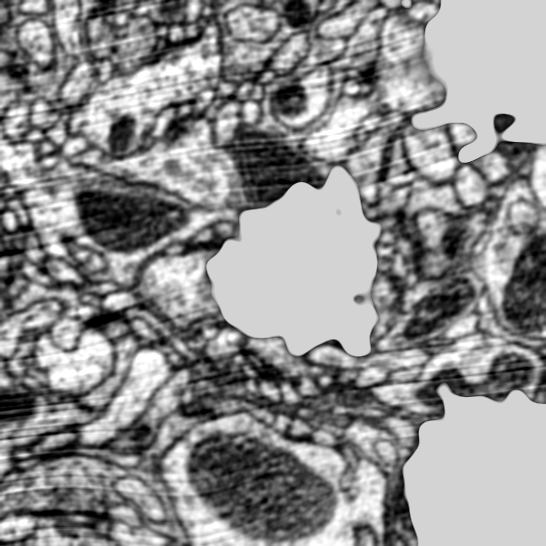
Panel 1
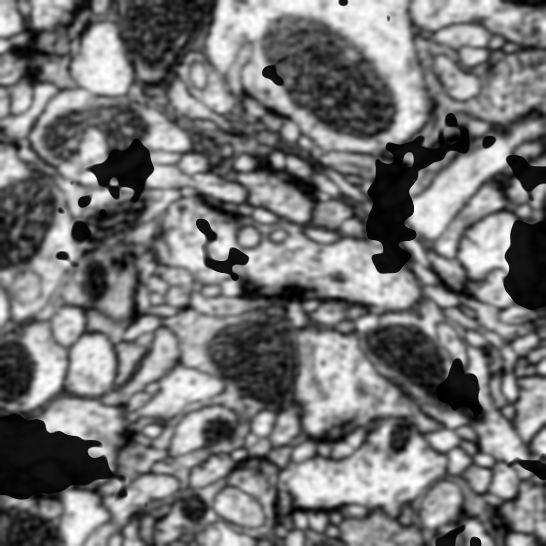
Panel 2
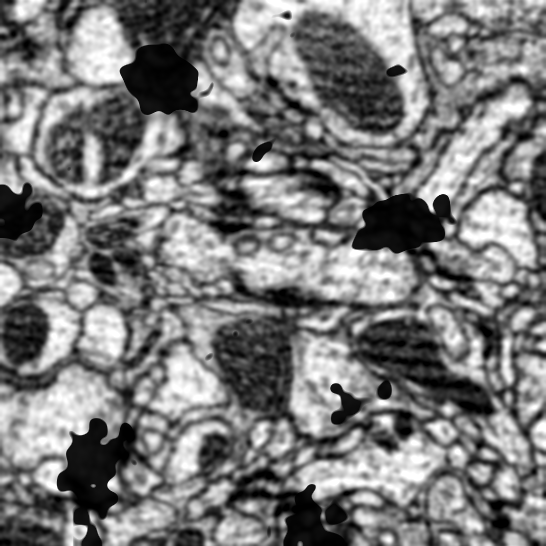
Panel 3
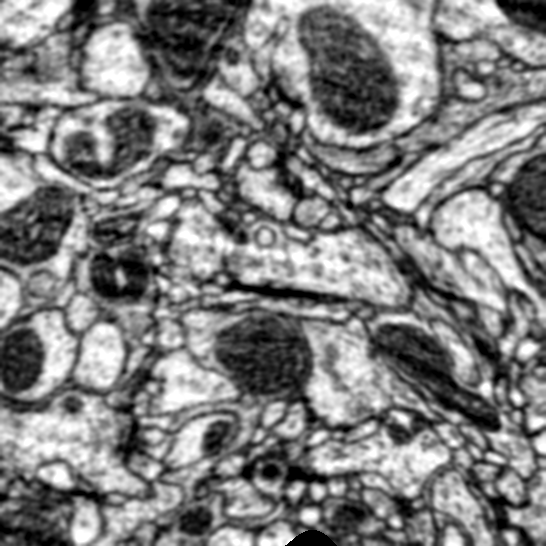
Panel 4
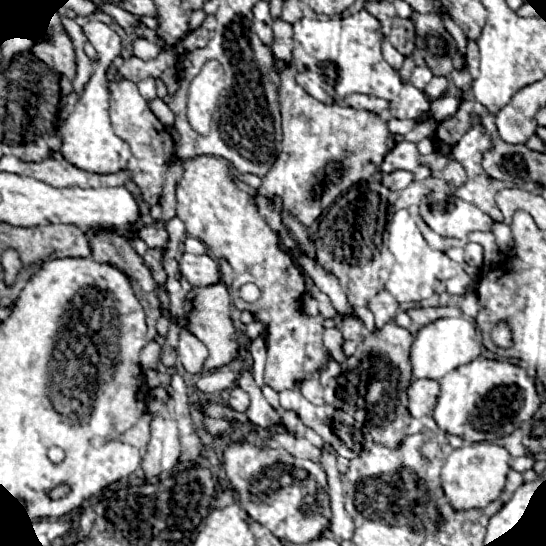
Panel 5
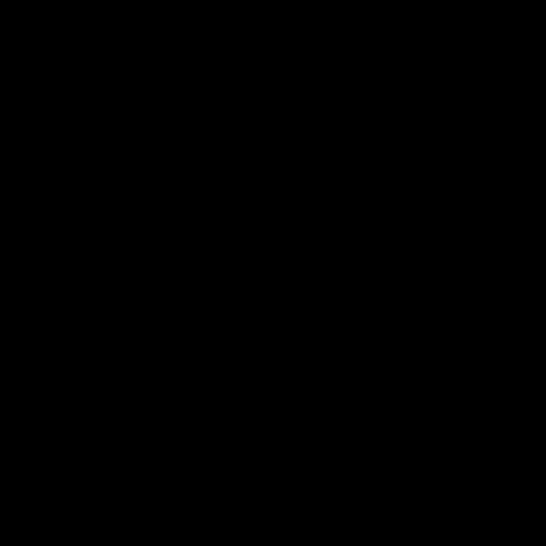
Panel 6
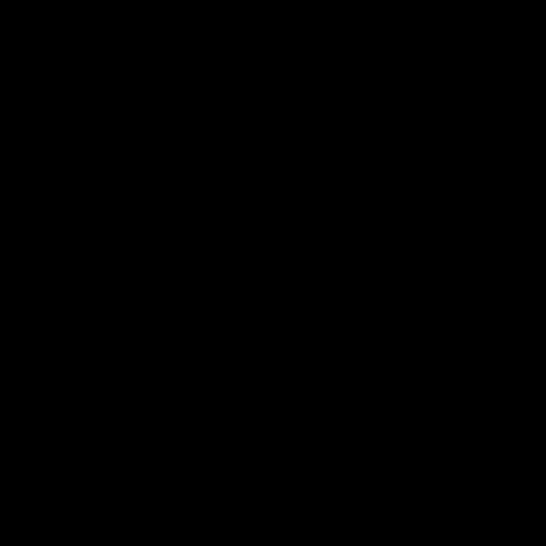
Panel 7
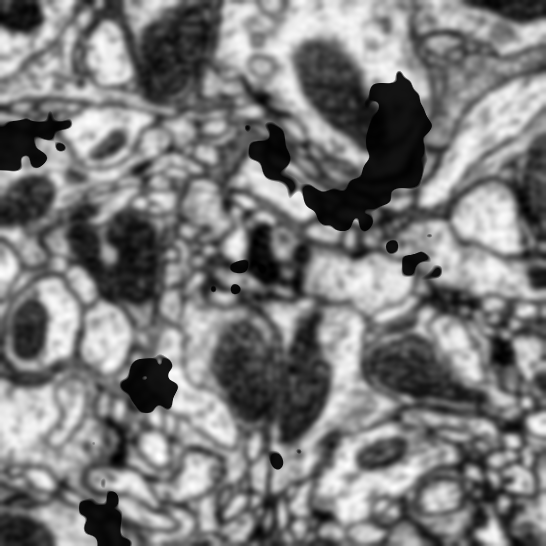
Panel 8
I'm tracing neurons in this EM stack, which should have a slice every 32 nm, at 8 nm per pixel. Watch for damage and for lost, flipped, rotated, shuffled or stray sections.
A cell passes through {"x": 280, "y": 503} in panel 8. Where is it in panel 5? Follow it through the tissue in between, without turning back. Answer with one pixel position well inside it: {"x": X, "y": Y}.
{"x": 397, "y": 127}

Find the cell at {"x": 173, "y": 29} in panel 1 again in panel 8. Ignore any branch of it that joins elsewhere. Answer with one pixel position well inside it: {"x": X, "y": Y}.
{"x": 300, "y": 529}

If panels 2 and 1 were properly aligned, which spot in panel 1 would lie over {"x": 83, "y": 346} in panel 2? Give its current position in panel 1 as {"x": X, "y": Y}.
{"x": 446, "y": 170}

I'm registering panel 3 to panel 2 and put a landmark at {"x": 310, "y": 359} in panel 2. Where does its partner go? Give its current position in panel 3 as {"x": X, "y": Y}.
{"x": 301, "y": 365}

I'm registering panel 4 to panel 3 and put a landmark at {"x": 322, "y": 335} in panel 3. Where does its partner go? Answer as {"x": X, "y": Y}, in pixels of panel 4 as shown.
{"x": 337, "y": 328}

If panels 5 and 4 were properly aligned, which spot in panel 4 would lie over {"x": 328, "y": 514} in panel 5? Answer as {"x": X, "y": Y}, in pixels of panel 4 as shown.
{"x": 66, "y": 163}

